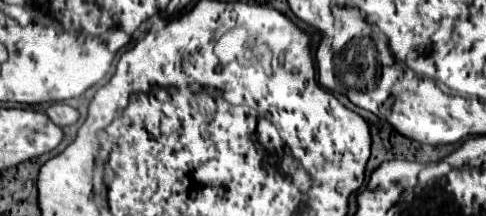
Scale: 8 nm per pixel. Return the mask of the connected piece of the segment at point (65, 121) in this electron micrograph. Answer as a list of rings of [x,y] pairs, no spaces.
[[[52,104],[46,114],[58,124],[58,126],[70,126],[74,122],[78,122],[80,118],[80,112],[72,106],[66,106],[66,104]]]

